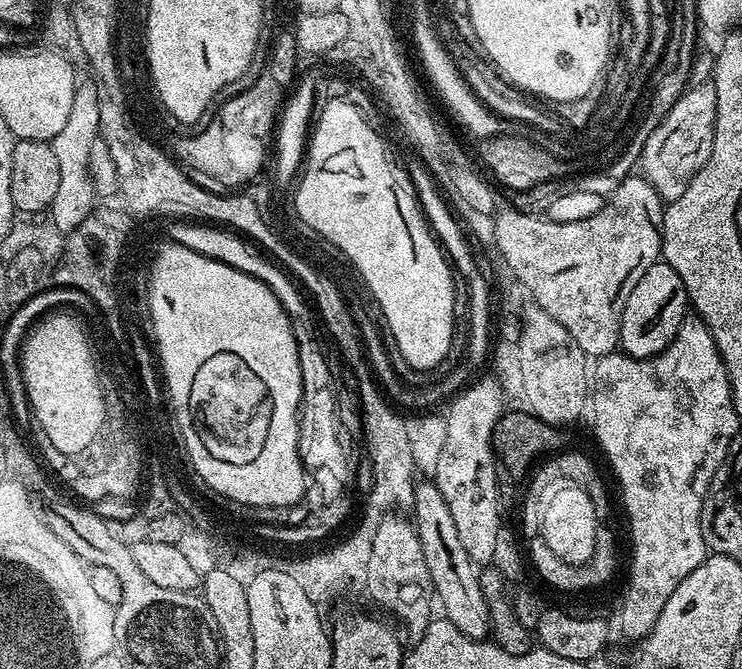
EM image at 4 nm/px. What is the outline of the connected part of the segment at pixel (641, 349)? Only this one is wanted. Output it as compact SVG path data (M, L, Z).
M657 262L646 270L646 274L642 274L639 282L634 282L634 290L630 290L630 298L626 298L620 323L620 348L627 356L639 360L658 355L666 350L666 346L670 346L670 342L674 342L674 334L678 334L678 326L682 326L689 312L686 286L682 286L678 270L669 264Z

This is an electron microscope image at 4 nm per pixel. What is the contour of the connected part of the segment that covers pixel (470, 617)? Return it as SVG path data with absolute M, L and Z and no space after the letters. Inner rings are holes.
M435 482L417 483L414 490L414 527L418 534L418 542L422 542L422 555L426 558L426 567L430 569L432 591L435 599L444 607L443 619L449 620L462 634L472 640L488 640L492 631L490 622L490 606L484 588L480 585L478 566L466 554L466 546L462 546L462 538L458 538L458 526L454 526L454 518L450 515L450 506L446 498L438 490Z

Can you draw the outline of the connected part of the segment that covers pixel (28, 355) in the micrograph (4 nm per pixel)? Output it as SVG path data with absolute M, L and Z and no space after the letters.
M60 314L41 319L23 341L22 375L24 386L28 389L30 412L40 423L42 436L63 454L76 455L90 446L96 428L100 428L100 396L96 393L96 380L92 380L92 364L88 361L88 348L84 348L84 336L76 332L81 321L77 317L56 315Z

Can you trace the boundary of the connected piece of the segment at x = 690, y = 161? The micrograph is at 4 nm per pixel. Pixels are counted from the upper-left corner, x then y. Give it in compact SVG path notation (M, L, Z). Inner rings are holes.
M712 81L691 85L640 146L641 173L652 184L653 193L659 199L669 204L680 198L694 174L709 160L716 120L717 88Z

